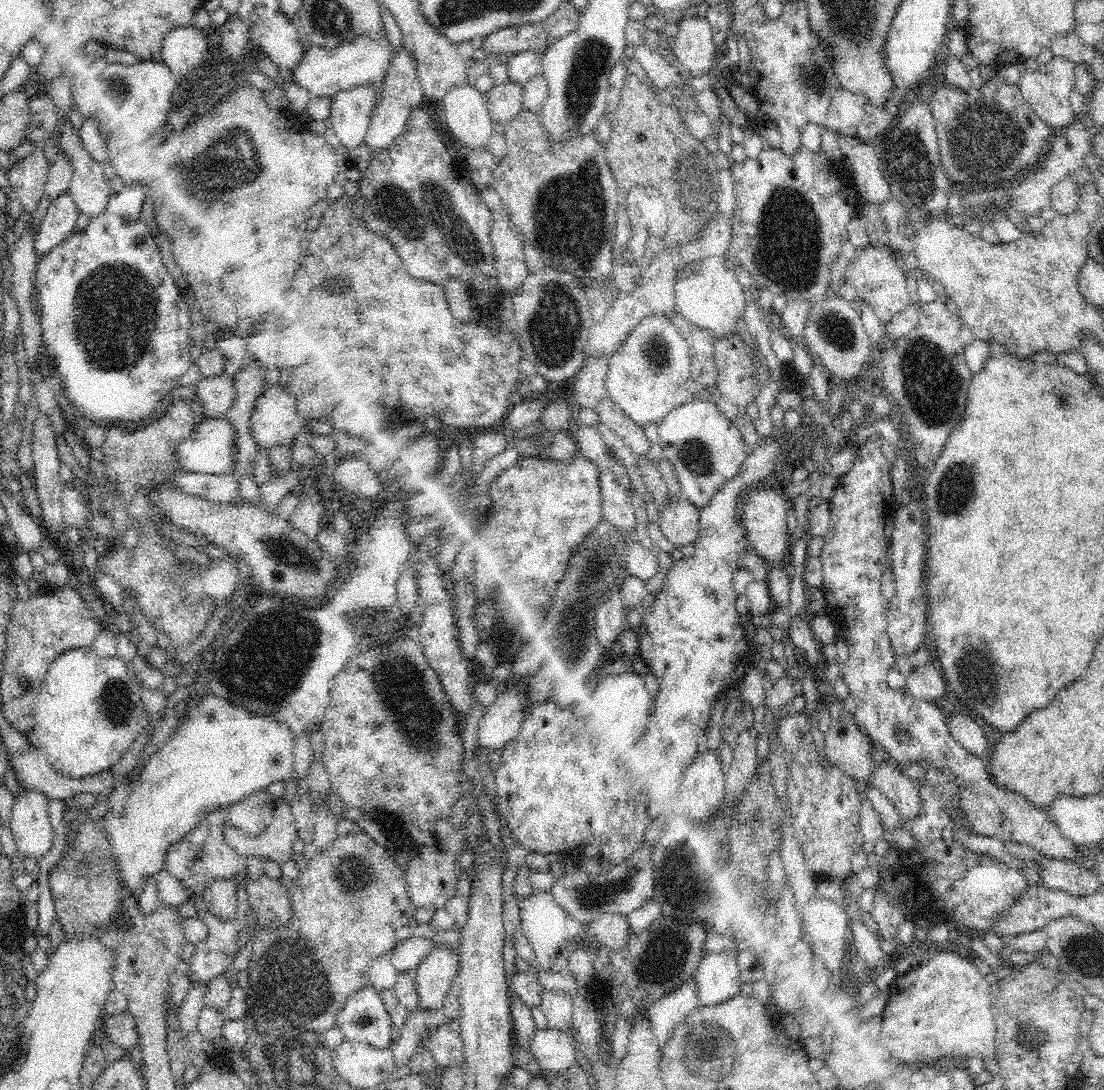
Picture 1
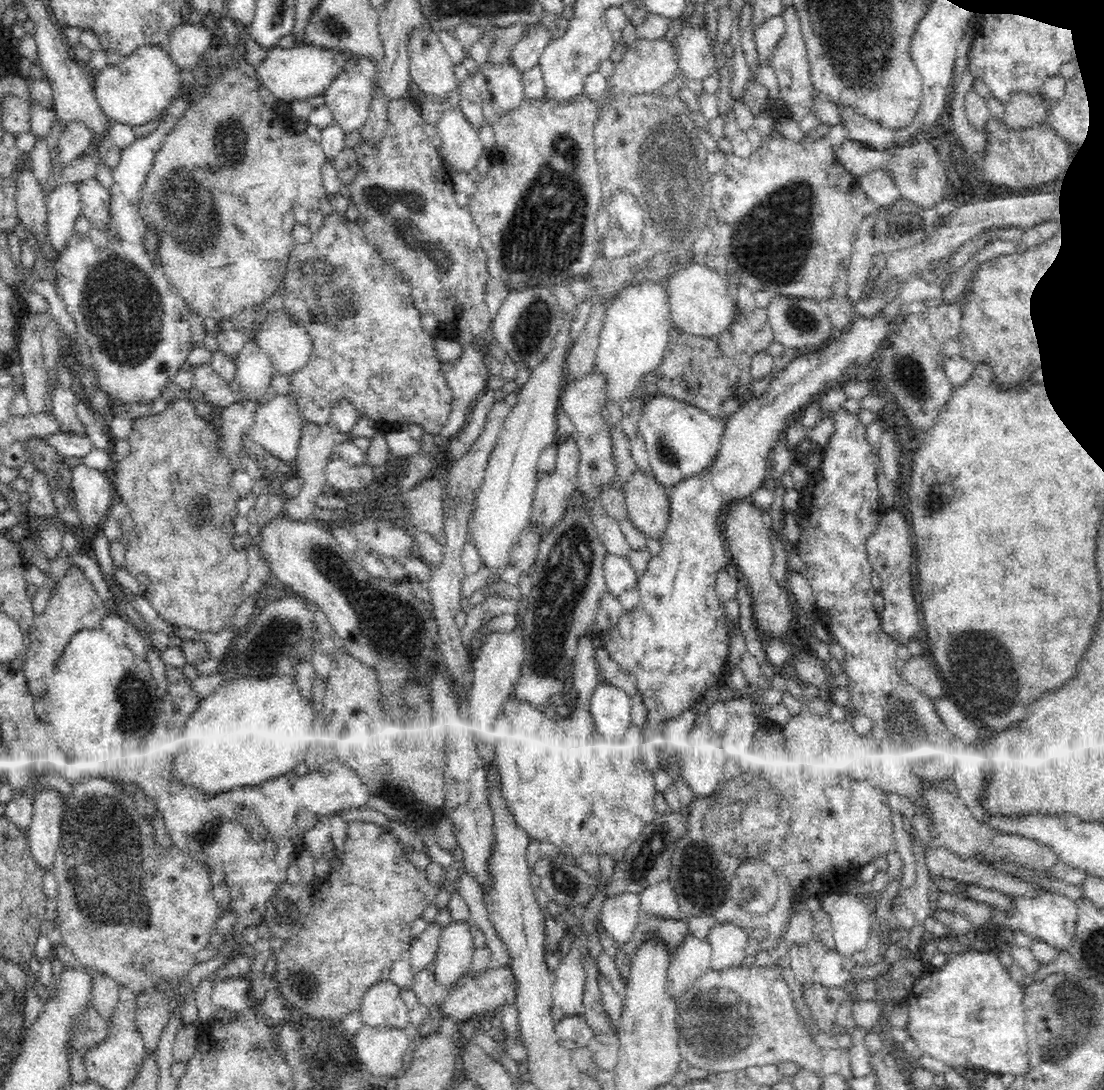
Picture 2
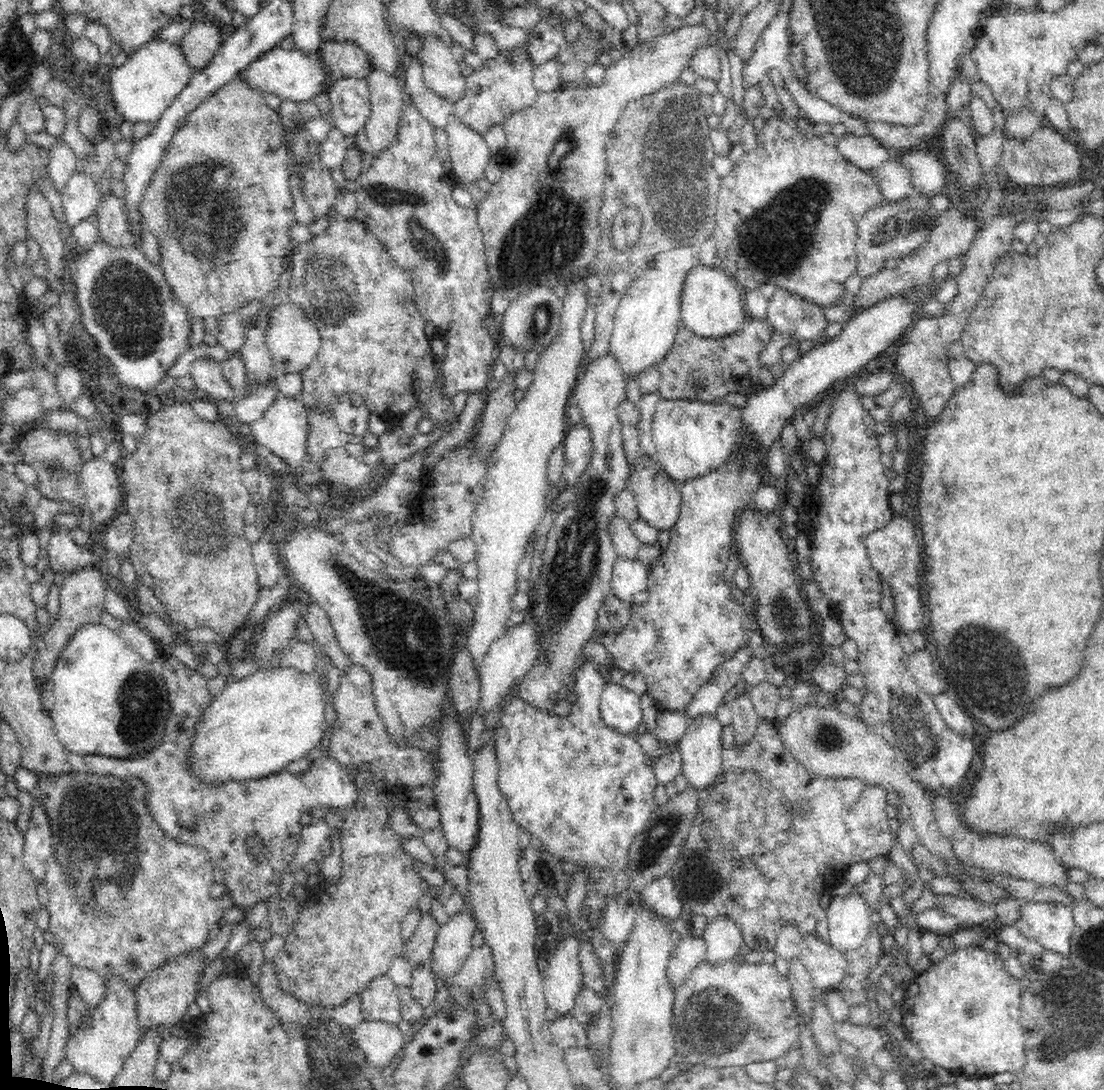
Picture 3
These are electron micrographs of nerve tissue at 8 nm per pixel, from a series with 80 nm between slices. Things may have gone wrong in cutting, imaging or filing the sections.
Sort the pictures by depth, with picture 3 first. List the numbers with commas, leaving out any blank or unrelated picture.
3, 2, 1

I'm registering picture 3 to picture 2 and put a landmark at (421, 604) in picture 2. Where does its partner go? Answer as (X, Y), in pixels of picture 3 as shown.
(427, 604)

